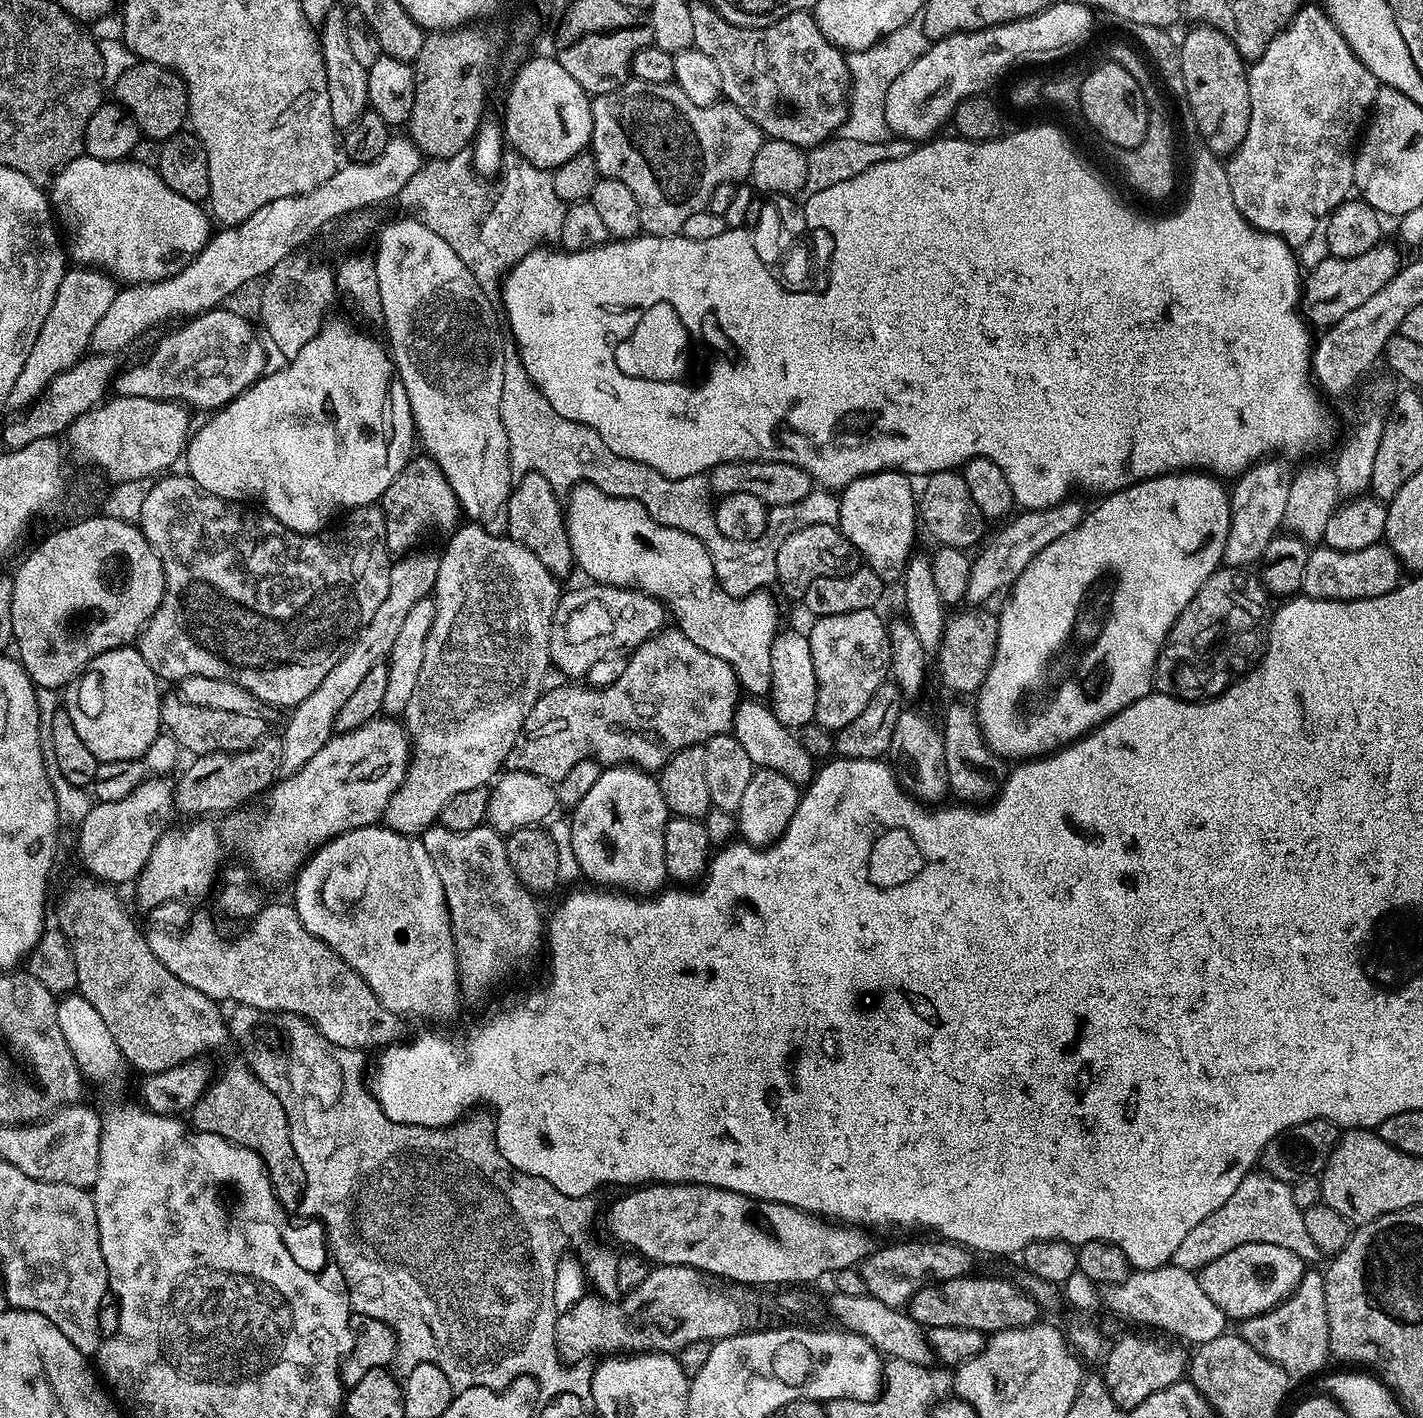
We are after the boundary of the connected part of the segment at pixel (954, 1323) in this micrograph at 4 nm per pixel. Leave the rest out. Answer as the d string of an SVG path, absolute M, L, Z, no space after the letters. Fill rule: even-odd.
M969 1274L958 1280L925 1289L910 1306L910 1315L920 1321L925 1329L965 1328L985 1334L995 1334L1029 1328L1037 1323L1042 1309L1036 1299L1019 1283L999 1280L996 1276L976 1276Z

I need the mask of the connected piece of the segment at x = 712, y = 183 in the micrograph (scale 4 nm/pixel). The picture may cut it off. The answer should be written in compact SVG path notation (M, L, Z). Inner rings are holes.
M629 79L618 90L592 96L594 130L590 151L598 162L601 177L609 176L630 186L630 194L640 207L640 227L650 236L675 236L683 233L690 214L705 211L711 205L714 190L723 184L740 182L754 166L754 154L762 143L759 125L730 103L698 106L675 84L642 82Z

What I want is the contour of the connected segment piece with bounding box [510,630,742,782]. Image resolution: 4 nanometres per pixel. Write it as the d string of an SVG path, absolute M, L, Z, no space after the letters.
M661 630L657 632L656 635L651 636L649 640L635 649L627 657L628 665L626 670L622 670L621 677L617 678L613 684L606 685L605 688L594 688L591 686L583 686L584 688L549 687L538 698L538 702L534 702L534 710L530 710L530 714L522 726L520 737L516 739L516 753L510 760L511 767L521 772L538 774L542 778L553 782L564 780L566 774L570 774L570 770L574 770L574 766L578 766L578 762L583 760L599 760L601 765L604 766L635 766L643 768L645 772L656 774L659 773L661 768L667 766L669 758L676 752L707 745L710 738L731 733L732 723L736 720L736 707L742 702L742 695L740 696L742 687L739 677L736 676L735 669L722 658L716 658L714 654L708 654L706 650L702 650L690 639L687 633L681 630L668 631Z

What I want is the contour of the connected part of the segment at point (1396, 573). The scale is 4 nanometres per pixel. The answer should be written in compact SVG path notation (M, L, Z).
M1384 542L1366 546L1366 550L1350 550L1349 552L1316 546L1308 553L1302 592L1303 595L1315 600L1378 598L1400 587L1402 583L1400 572L1402 573L1402 565L1399 557Z

